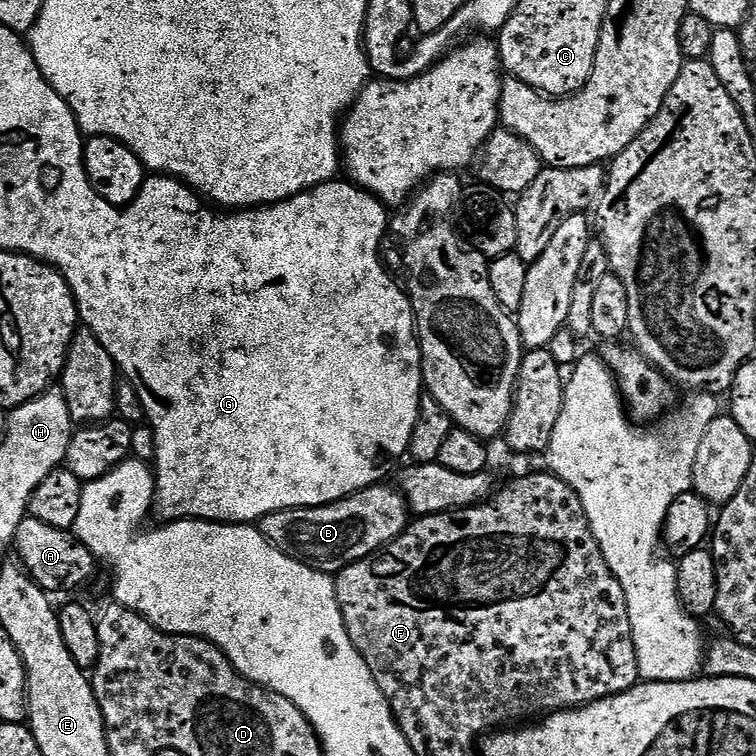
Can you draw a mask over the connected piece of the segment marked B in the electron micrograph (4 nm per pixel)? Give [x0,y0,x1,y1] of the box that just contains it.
[258,482,410,574]

